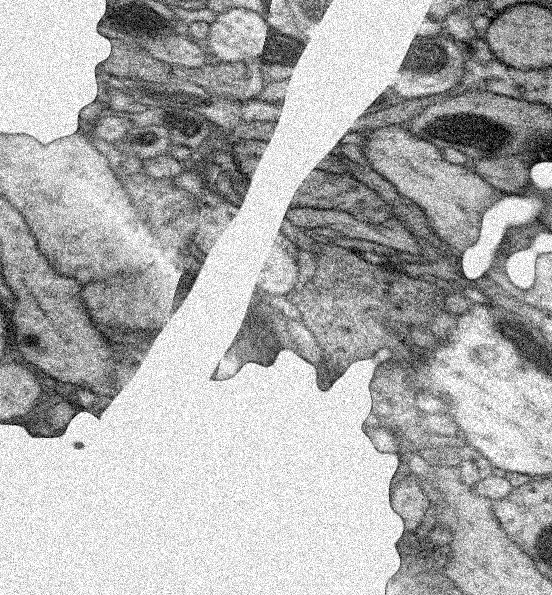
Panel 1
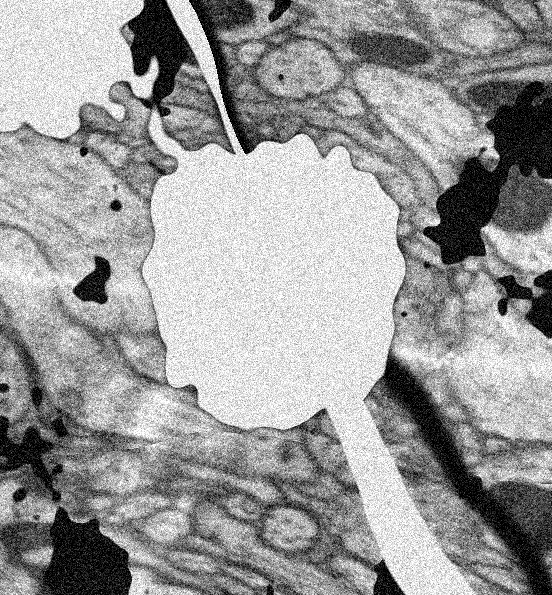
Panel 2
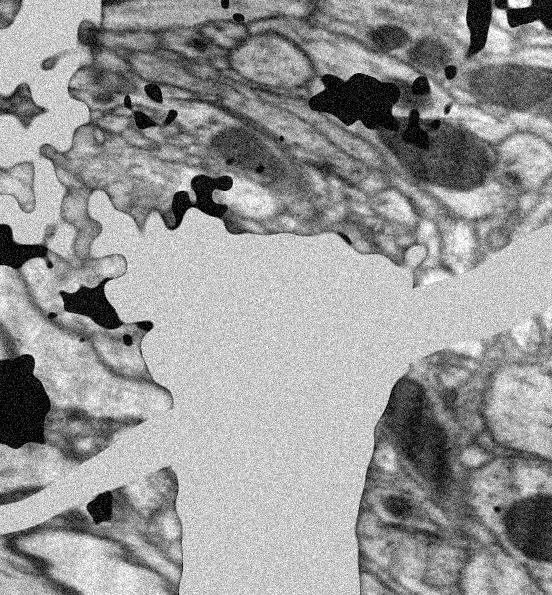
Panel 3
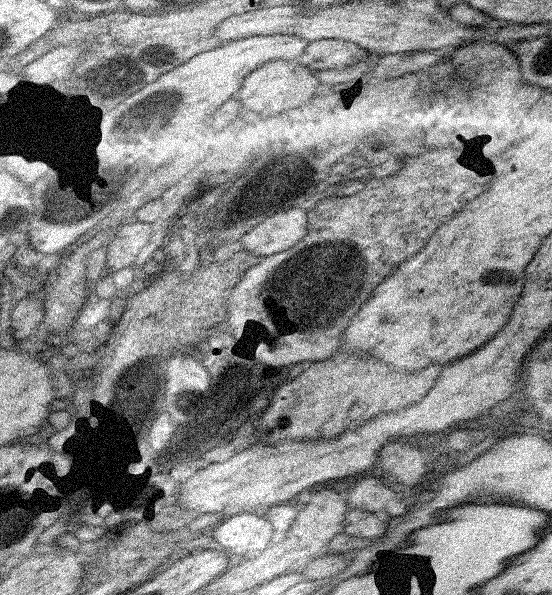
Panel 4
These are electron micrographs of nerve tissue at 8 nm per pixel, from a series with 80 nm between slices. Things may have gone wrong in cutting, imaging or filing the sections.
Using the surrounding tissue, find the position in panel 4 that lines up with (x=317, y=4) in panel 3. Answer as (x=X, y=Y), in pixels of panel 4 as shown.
(x=236, y=20)

